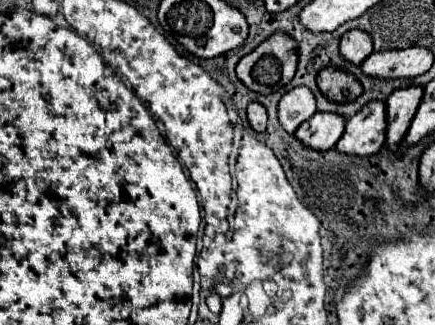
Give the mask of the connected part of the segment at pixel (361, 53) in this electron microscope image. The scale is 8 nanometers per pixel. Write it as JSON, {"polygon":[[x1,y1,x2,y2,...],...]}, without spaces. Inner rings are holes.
{"polygon":[[351,29,341,37,341,55,347,61,353,61,359,65,371,53,373,53,373,41,371,41,369,33,363,33,359,29]]}

